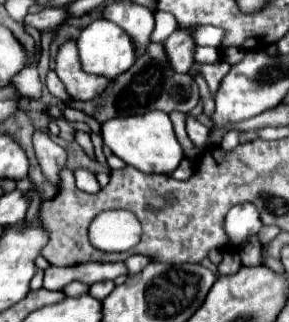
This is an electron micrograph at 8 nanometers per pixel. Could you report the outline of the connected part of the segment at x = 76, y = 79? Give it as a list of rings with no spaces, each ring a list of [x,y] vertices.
[[[75,41],[63,43],[59,47],[59,53],[55,57],[55,73],[65,83],[69,95],[75,96],[72,98],[74,101],[91,100],[103,93],[109,85],[107,77],[97,77],[81,69]]]

